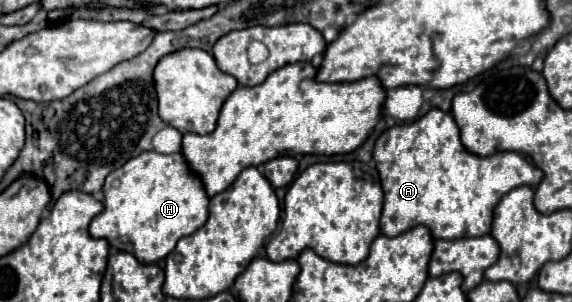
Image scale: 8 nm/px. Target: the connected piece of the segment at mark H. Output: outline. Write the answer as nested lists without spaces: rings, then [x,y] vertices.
[[[144,151],[136,159],[130,159],[124,167],[112,171],[104,183],[104,211],[96,215],[90,223],[90,235],[108,239],[112,247],[118,251],[132,253],[140,263],[156,263],[166,259],[178,239],[192,235],[200,229],[208,219],[208,203],[210,197],[206,195],[202,179],[190,169],[188,161],[182,153],[162,155],[156,151]]]

